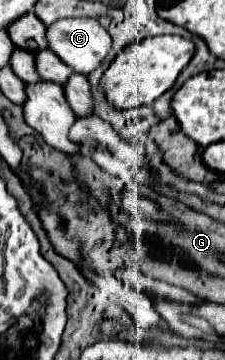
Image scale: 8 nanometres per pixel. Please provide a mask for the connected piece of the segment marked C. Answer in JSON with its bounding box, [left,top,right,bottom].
[47,18,113,76]

